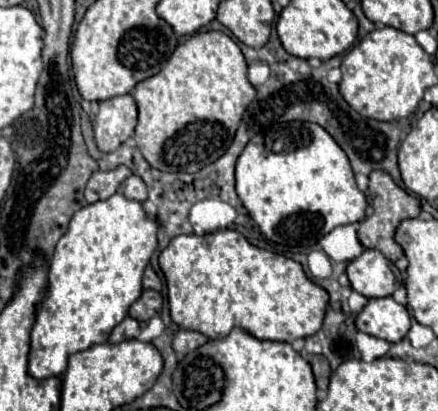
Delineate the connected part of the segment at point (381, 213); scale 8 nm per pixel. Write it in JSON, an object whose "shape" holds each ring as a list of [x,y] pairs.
{"shape":[[[373,170],[373,174],[369,174],[369,196],[373,200],[373,214],[359,222],[359,230],[357,230],[359,242],[365,248],[375,248],[375,250],[383,252],[385,258],[395,262],[395,260],[399,260],[403,256],[403,248],[393,238],[395,230],[401,224],[401,220],[419,216],[421,202],[419,202],[417,196],[413,196],[413,194],[405,192],[403,188],[399,188],[385,170]]]}

